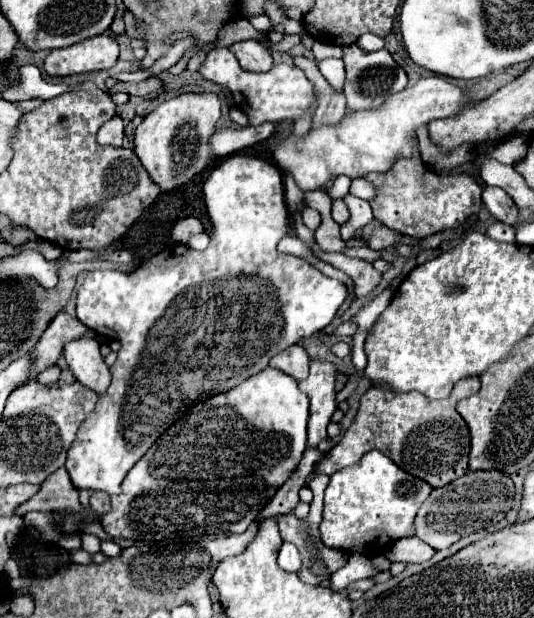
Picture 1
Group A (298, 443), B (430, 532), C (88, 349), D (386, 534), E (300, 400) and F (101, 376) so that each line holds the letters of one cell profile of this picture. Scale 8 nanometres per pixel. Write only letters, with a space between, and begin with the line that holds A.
A E
B
C F
D

